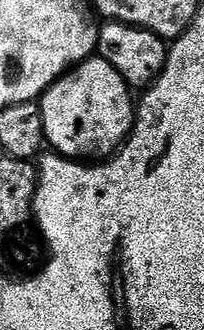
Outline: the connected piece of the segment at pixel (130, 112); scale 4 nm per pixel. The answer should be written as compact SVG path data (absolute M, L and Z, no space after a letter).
M98 57L83 60L78 67L68 70L59 80L51 86L41 97L39 112L43 118L43 137L48 144L51 143L56 152L64 157L70 157L76 161L91 161L94 155L110 157L123 146L135 126L137 103L131 100L132 88L109 65L109 61Z

